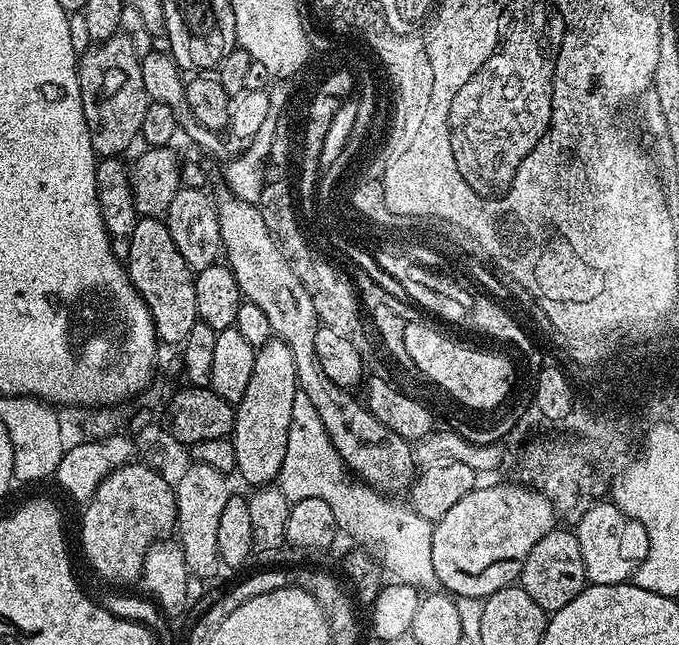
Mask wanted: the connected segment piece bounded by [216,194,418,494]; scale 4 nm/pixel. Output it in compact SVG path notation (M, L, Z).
M224 194L216 200L216 213L222 230L222 252L238 282L241 297L258 306L266 314L271 331L290 346L294 354L297 389L306 394L311 405L318 410L326 433L344 464L351 471L353 468L361 481L383 494L398 494L394 492L403 493L411 489L418 472L413 445L382 426L382 422L374 419L357 397L357 401L352 397L351 391L326 378L326 370L322 370L322 362L318 362L318 354L314 350L318 327L314 302L310 302L310 294L306 294L306 288L298 282L276 240L266 230L259 207L234 195Z

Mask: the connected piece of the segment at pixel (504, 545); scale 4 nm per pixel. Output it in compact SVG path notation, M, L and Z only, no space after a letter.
M523 483L488 484L477 486L462 502L458 502L445 516L435 521L433 530L434 571L440 579L440 587L445 593L456 598L486 598L513 583L514 565L522 562L534 550L534 546L546 534L557 527L558 517L552 504L531 486Z

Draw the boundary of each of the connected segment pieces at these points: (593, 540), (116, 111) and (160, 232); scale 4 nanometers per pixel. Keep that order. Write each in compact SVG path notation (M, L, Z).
M614 502L590 506L590 510L575 521L574 531L578 538L578 550L582 550L584 575L588 584L627 584L635 577L641 560L648 557L648 532Z
M117 34L109 40L99 41L88 49L78 60L80 73L80 93L82 94L82 110L86 118L86 126L90 130L90 142L97 157L119 157L131 146L137 143L142 117L146 115L146 106L150 103L146 89L142 84L141 53L136 53L136 44L125 34Z
M140 216L133 232L127 236L126 245L128 276L150 310L157 341L183 345L190 329L198 322L198 301L194 299L196 277L193 268L188 265L186 258L182 258L182 254L178 254L178 246L174 246L174 238L170 238L170 230L163 219Z

